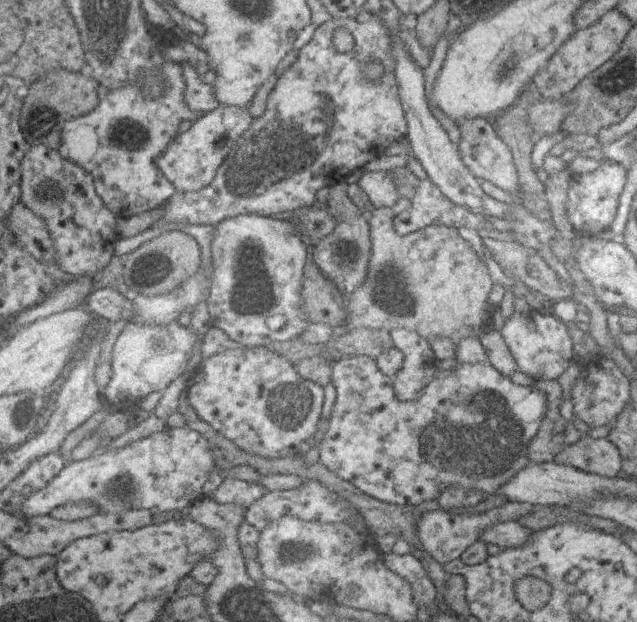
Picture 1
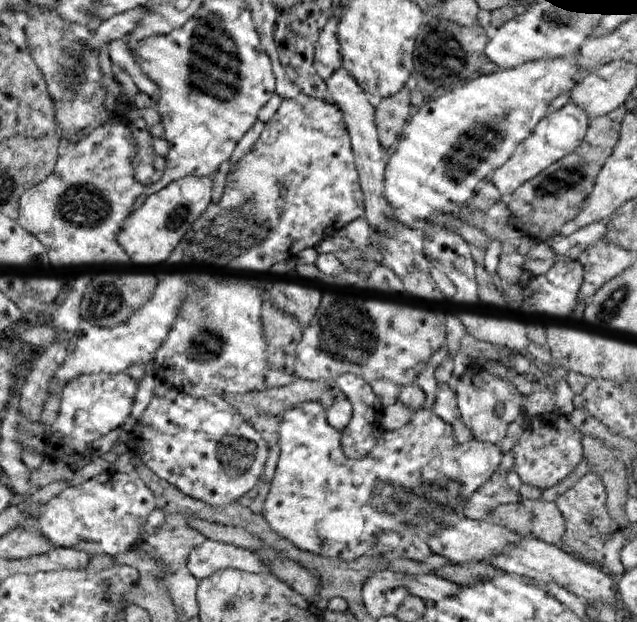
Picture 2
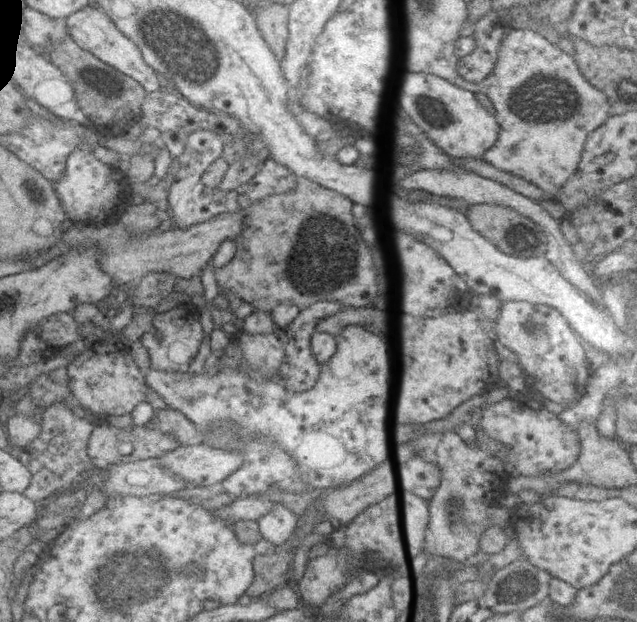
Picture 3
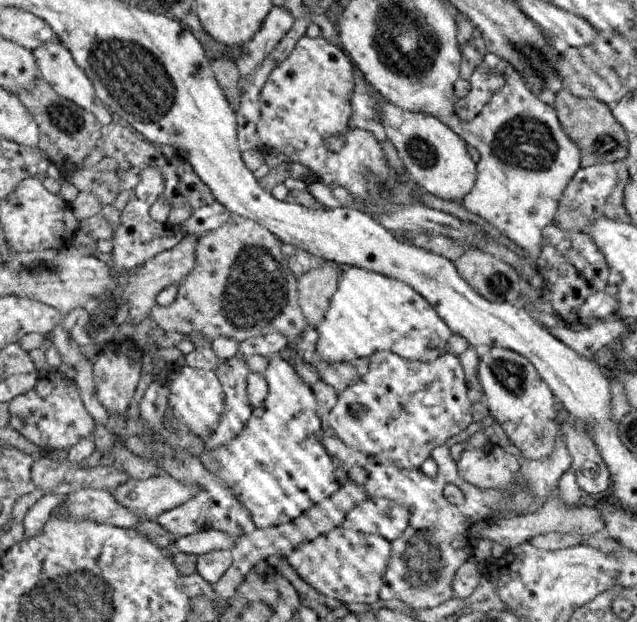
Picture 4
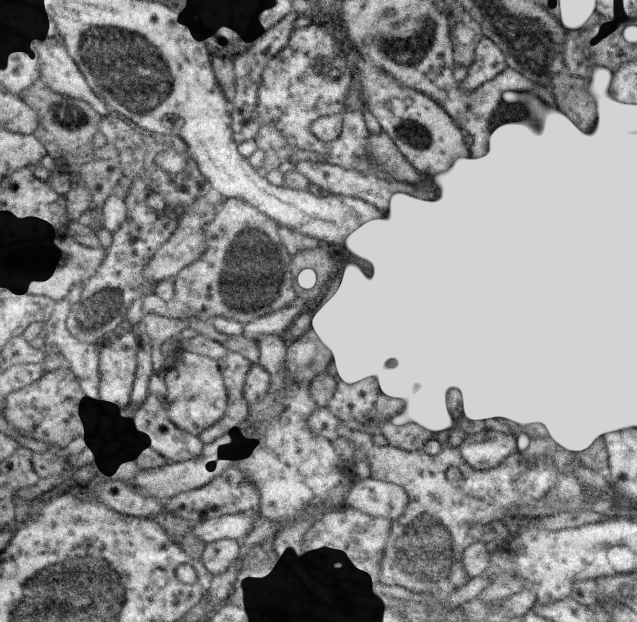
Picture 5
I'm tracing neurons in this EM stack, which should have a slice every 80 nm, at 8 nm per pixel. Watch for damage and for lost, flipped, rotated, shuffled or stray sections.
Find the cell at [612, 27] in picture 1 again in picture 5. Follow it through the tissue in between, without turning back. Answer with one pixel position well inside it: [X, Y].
[61, 75]

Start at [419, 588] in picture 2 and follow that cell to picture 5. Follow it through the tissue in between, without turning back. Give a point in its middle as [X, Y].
[233, 527]

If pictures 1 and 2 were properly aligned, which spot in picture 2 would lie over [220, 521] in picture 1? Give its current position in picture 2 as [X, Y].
[159, 569]

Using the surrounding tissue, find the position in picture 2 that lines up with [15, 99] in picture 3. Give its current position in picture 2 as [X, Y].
[634, 206]

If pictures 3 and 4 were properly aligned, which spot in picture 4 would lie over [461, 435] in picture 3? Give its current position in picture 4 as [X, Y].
[430, 480]

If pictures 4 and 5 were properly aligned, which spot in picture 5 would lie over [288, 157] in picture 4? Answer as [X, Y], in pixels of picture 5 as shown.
[284, 143]

